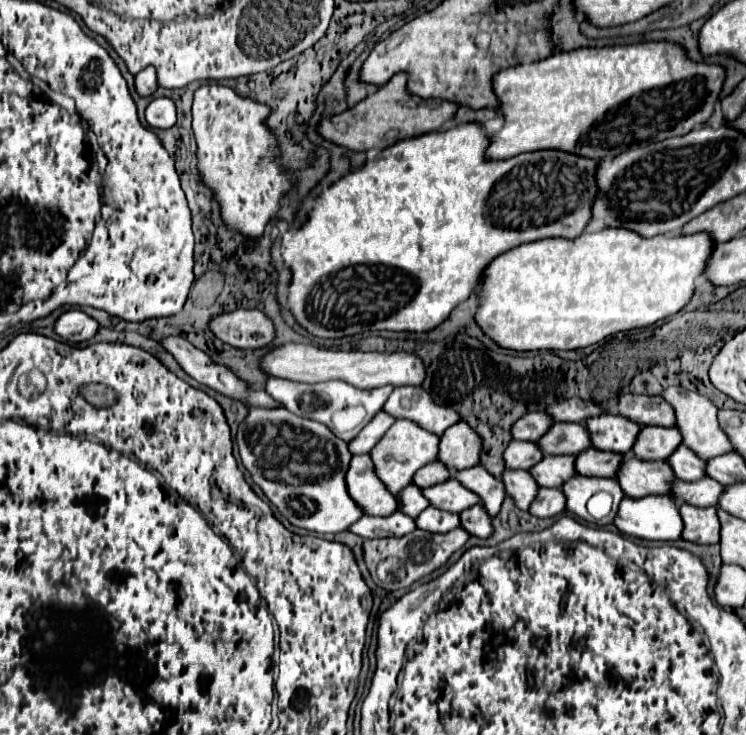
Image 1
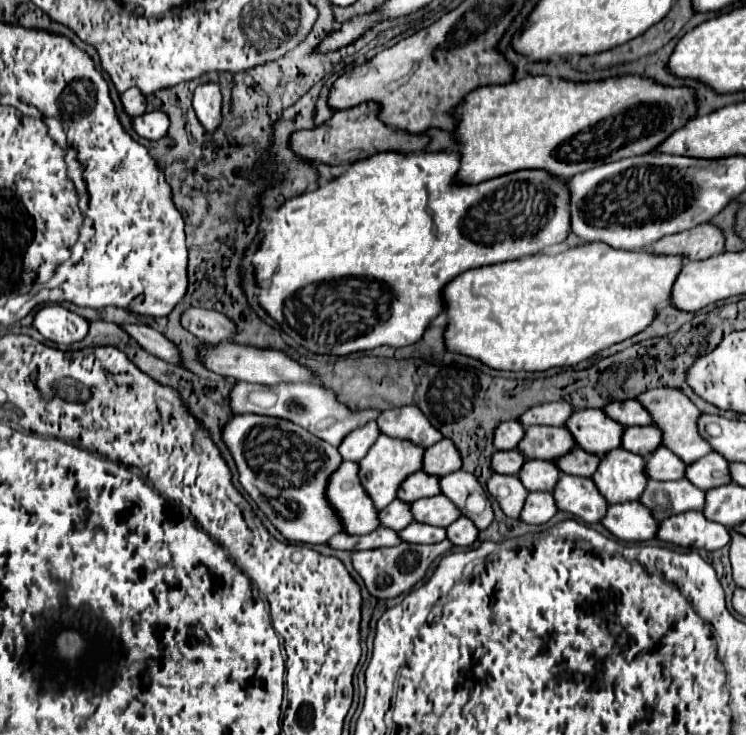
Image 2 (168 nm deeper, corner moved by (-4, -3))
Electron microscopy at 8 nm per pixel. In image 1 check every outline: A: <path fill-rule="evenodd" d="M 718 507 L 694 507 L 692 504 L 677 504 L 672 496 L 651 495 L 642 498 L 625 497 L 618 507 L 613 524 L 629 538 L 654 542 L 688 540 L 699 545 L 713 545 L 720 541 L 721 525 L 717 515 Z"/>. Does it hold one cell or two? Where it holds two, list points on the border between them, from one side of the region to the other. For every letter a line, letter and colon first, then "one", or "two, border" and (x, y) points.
A: two, border (679, 504), (678, 511), (683, 522), (682, 537)

